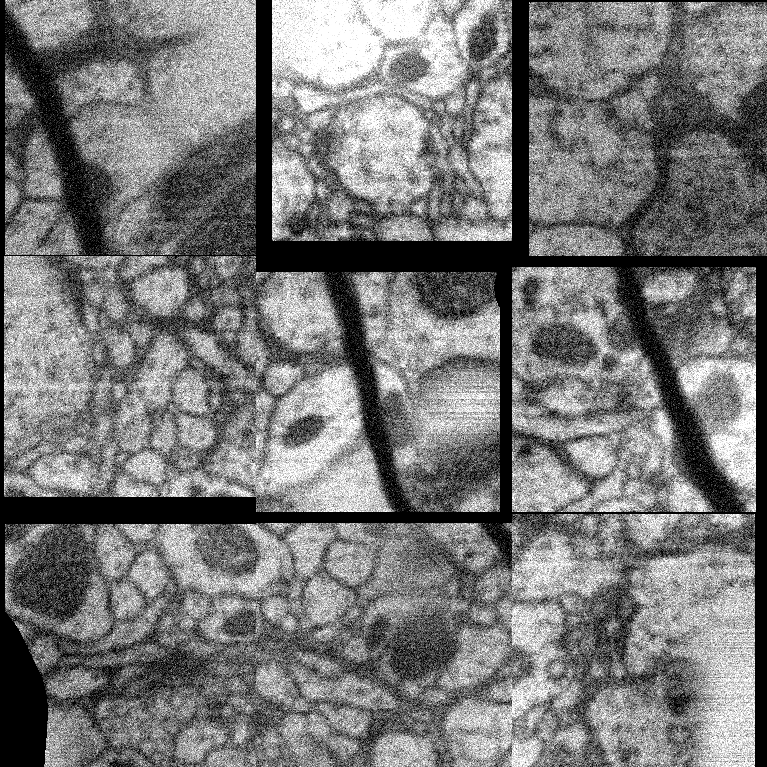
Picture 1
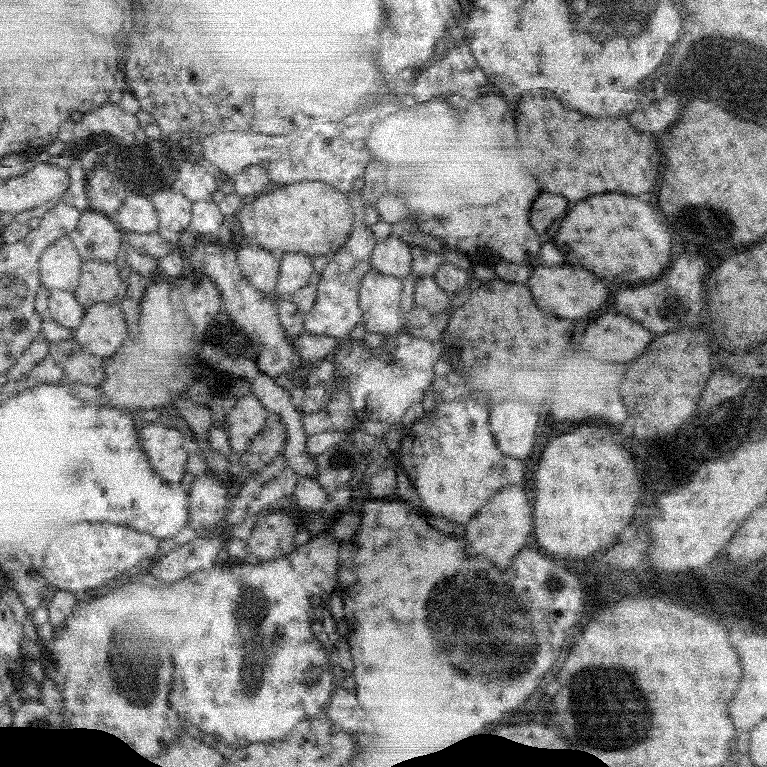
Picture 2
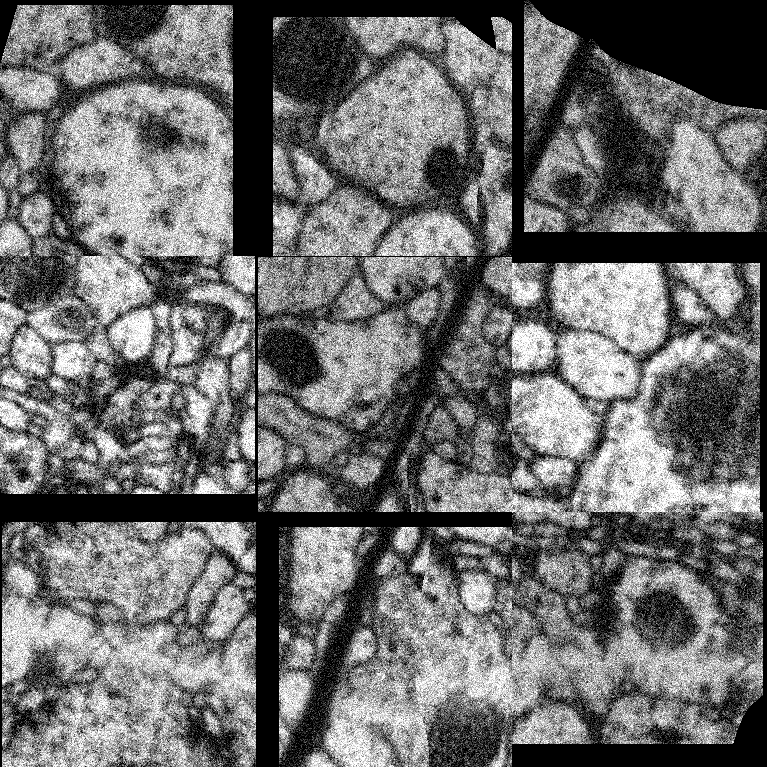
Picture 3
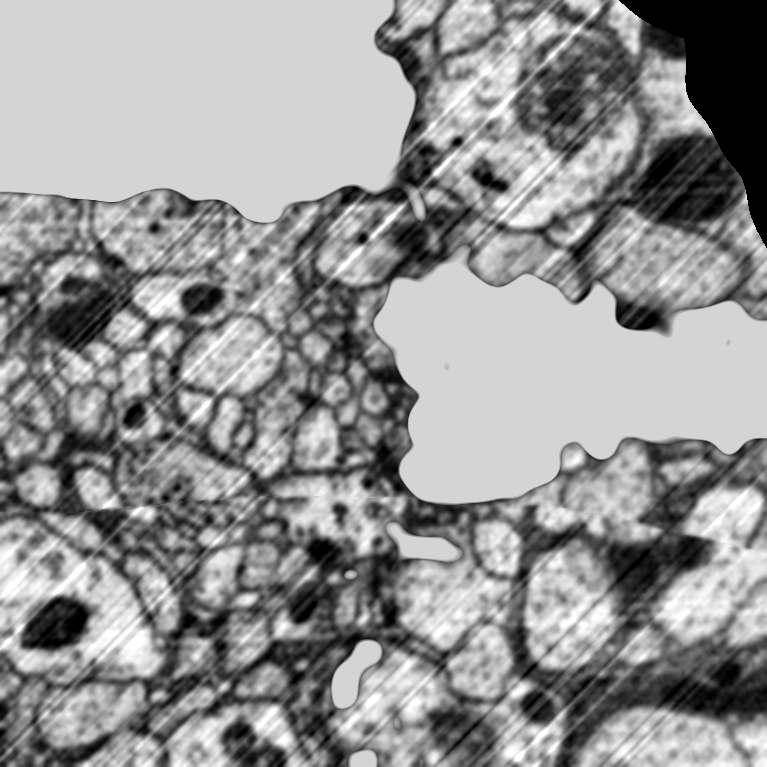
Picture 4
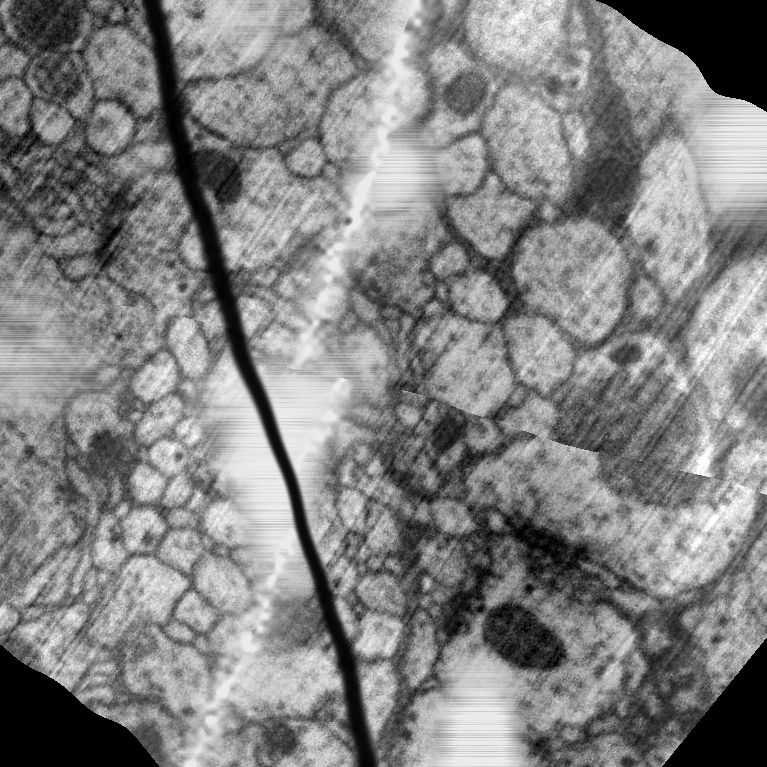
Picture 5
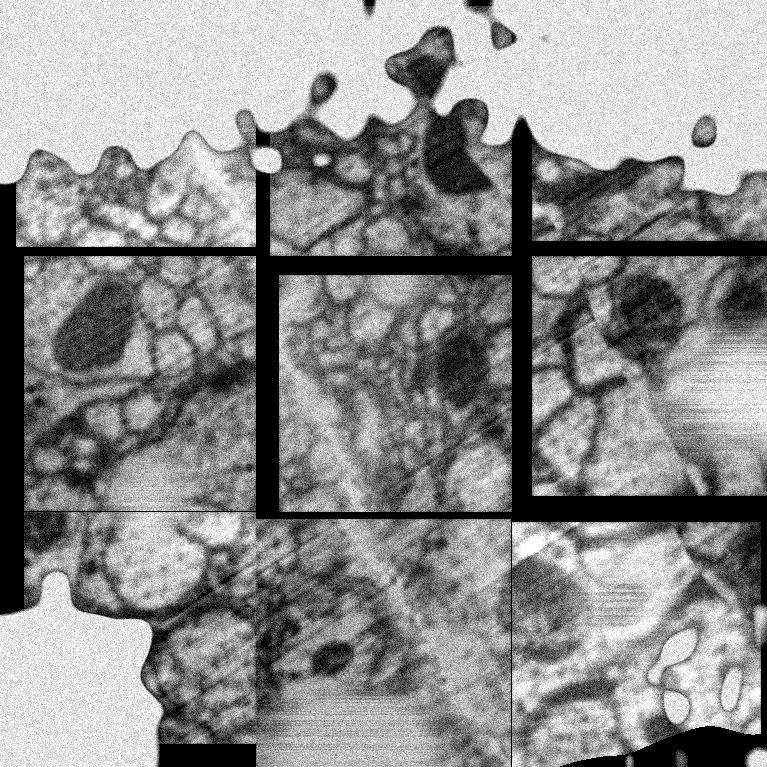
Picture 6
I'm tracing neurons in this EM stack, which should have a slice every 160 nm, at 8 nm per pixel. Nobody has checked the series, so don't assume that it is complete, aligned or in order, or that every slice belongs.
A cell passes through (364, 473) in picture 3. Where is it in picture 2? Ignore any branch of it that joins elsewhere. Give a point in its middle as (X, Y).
(390, 257)

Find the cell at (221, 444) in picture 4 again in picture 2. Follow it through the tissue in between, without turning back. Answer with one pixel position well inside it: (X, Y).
(295, 269)

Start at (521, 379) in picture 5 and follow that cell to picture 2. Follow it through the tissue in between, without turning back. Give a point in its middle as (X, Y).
(500, 530)

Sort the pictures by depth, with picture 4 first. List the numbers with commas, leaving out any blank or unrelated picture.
4, 2, 5, 3, 6, 1

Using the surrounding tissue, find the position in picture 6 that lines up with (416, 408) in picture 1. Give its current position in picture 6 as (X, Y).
(762, 486)

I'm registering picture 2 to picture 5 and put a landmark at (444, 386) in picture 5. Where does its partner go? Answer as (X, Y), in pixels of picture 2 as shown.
(420, 452)

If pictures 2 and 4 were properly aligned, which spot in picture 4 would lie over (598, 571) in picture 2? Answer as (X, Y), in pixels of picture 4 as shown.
(583, 679)

